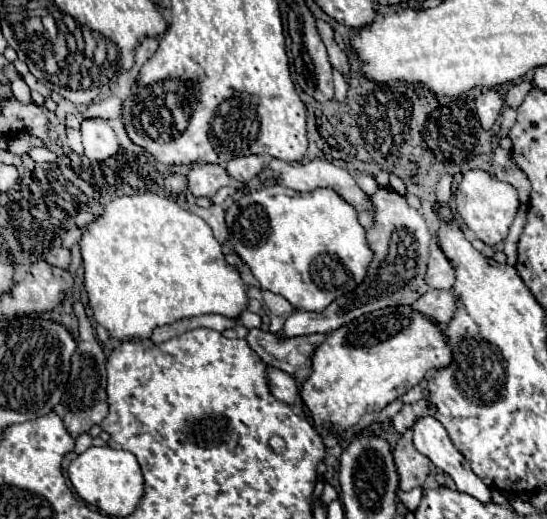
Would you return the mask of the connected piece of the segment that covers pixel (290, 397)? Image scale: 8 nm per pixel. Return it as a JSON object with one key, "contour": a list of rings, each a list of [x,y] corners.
{"contour":[[[269,366],[267,368],[267,380],[269,380],[269,390],[271,390],[271,394],[275,398],[279,398],[285,404],[293,404],[295,402],[295,398],[297,398],[297,384],[287,372]]]}

